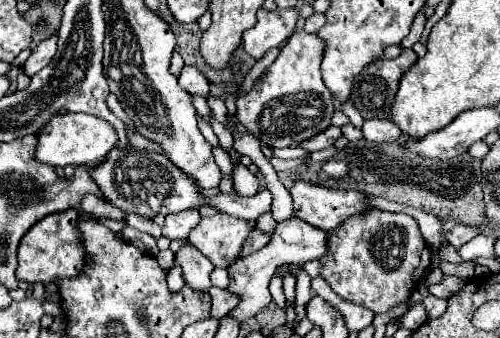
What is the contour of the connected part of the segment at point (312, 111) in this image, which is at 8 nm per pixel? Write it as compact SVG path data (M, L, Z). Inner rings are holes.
M294 32L284 42L274 64L262 74L262 78L244 98L236 100L238 118L248 132L270 148L286 148L320 134L332 124L330 118L334 112L334 102L330 90L322 82L322 56L324 42L316 34Z

